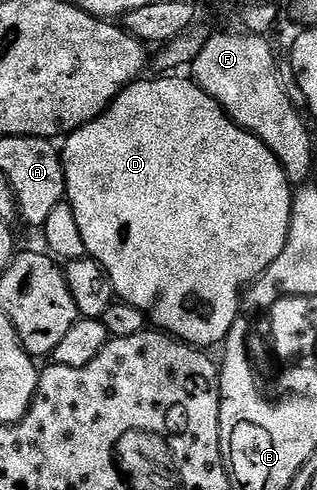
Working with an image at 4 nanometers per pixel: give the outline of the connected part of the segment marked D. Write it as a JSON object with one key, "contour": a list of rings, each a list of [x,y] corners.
{"contour":[[[142,77],[142,78],[139,78],[139,79],[138,79],[138,80],[137,80],[137,81],[135,81],[135,82],[132,82],[132,83],[129,83],[129,84],[128,84],[128,86],[126,86],[126,88],[125,88],[125,89],[124,89],[124,90],[123,90],[123,91],[121,91],[121,93],[119,93],[119,94],[118,94],[118,96],[117,96],[117,97],[116,97],[116,98],[115,98],[115,99],[113,99],[113,100],[112,100],[112,102],[111,102],[111,103],[110,103],[110,106],[109,106],[109,107],[107,107],[107,108],[106,108],[106,110],[105,110],[105,111],[103,111],[103,112],[102,112],[102,114],[101,114],[101,115],[98,115],[98,116],[97,116],[97,117],[95,117],[95,118],[94,118],[94,119],[93,119],[93,121],[92,121],[92,122],[90,122],[90,123],[85,123],[85,124],[84,124],[84,125],[83,125],[83,127],[78,127],[78,128],[77,128],[77,129],[75,129],[75,130],[74,130],[74,131],[73,131],[73,132],[72,132],[72,133],[71,133],[71,134],[70,134],[70,135],[68,135],[68,136],[65,136],[65,139],[64,139],[64,142],[63,142],[63,143],[66,143],[66,144],[64,144],[64,145],[63,145],[63,144],[61,144],[61,147],[60,147],[60,154],[61,154],[61,156],[62,156],[62,168],[63,168],[63,169],[64,169],[64,173],[65,173],[65,174],[66,174],[66,197],[65,197],[65,202],[68,202],[68,203],[70,203],[70,204],[71,204],[71,205],[72,205],[72,213],[76,213],[76,225],[80,225],[80,237],[84,237],[84,245],[85,245],[85,246],[86,246],[86,253],[87,253],[87,256],[89,256],[89,258],[92,258],[92,259],[94,259],[94,260],[96,260],[96,262],[97,262],[97,263],[98,263],[98,264],[100,264],[100,266],[101,266],[101,267],[102,267],[102,268],[104,268],[104,270],[105,270],[105,271],[106,271],[106,272],[107,272],[107,273],[108,273],[108,277],[109,277],[109,278],[110,278],[110,280],[111,280],[111,281],[112,281],[112,285],[113,285],[113,286],[114,286],[114,294],[115,294],[115,296],[117,296],[117,298],[118,298],[118,299],[119,299],[119,300],[121,300],[121,302],[124,302],[124,303],[126,303],[126,304],[128,304],[128,306],[130,306],[130,307],[135,307],[135,308],[136,308],[136,309],[140,309],[140,310],[141,310],[141,311],[144,311],[144,312],[147,312],[147,313],[148,313],[148,319],[149,319],[149,322],[150,322],[150,323],[151,323],[151,324],[153,324],[153,326],[154,326],[154,327],[155,327],[155,328],[157,328],[157,330],[160,330],[160,331],[164,331],[164,332],[166,332],[166,334],[168,334],[168,335],[172,335],[172,336],[174,336],[174,338],[175,338],[175,339],[181,339],[181,340],[182,340],[182,342],[183,342],[183,343],[189,343],[189,344],[190,344],[190,346],[192,346],[192,347],[196,347],[196,348],[199,348],[199,349],[211,349],[211,348],[210,348],[210,347],[214,347],[214,346],[216,346],[216,347],[215,347],[215,348],[217,348],[217,347],[218,347],[218,346],[219,346],[219,345],[222,345],[222,344],[225,344],[225,341],[226,341],[226,338],[227,338],[227,337],[228,337],[228,333],[229,333],[229,332],[230,332],[230,330],[231,330],[231,329],[232,329],[232,325],[233,325],[233,324],[234,324],[234,323],[235,323],[235,321],[237,321],[237,320],[238,320],[238,318],[240,318],[240,311],[238,311],[238,303],[239,303],[239,307],[240,307],[240,300],[241,300],[241,299],[242,299],[242,298],[243,298],[243,295],[244,295],[244,289],[246,289],[246,288],[249,288],[249,287],[250,287],[250,286],[251,286],[251,284],[253,284],[253,283],[254,283],[254,282],[255,282],[255,281],[257,281],[257,280],[259,280],[259,279],[261,279],[261,277],[262,277],[262,275],[263,275],[263,274],[264,274],[264,273],[265,273],[265,272],[266,272],[266,271],[267,271],[267,269],[269,269],[269,267],[270,267],[270,266],[271,266],[271,265],[272,265],[272,261],[276,261],[276,257],[280,257],[280,253],[281,253],[281,252],[282,252],[282,250],[283,250],[283,249],[284,249],[284,245],[285,245],[285,244],[286,244],[286,242],[287,242],[287,241],[288,241],[288,233],[289,233],[289,232],[290,232],[290,214],[291,214],[291,213],[292,213],[292,205],[293,205],[293,204],[294,204],[294,197],[293,197],[293,194],[292,194],[292,184],[291,184],[291,181],[290,181],[290,178],[289,178],[289,177],[287,177],[287,176],[286,176],[286,174],[285,174],[285,173],[284,173],[284,169],[283,169],[283,168],[282,168],[282,166],[281,166],[281,165],[280,165],[280,161],[279,161],[279,160],[278,160],[278,159],[277,159],[277,158],[276,158],[276,157],[275,157],[275,156],[274,156],[274,155],[273,155],[273,153],[272,153],[272,152],[271,152],[271,151],[270,151],[270,150],[269,150],[269,149],[268,149],[268,145],[264,145],[264,144],[263,144],[263,143],[261,143],[261,141],[260,141],[260,140],[258,140],[258,138],[257,138],[257,137],[256,137],[256,136],[254,136],[254,135],[253,135],[253,134],[252,134],[252,133],[248,133],[248,132],[247,132],[247,131],[246,131],[246,130],[244,130],[244,129],[243,129],[243,128],[242,128],[242,127],[241,127],[241,126],[240,126],[240,125],[236,125],[236,124],[235,124],[235,123],[234,123],[234,122],[233,122],[233,121],[231,121],[231,119],[230,119],[230,118],[229,118],[229,117],[227,117],[227,116],[226,116],[226,110],[224,110],[224,109],[223,109],[223,108],[222,108],[222,106],[221,106],[221,105],[220,105],[220,104],[219,104],[219,103],[217,103],[217,101],[216,101],[216,100],[214,100],[214,99],[213,99],[213,98],[212,98],[212,97],[208,97],[208,93],[204,93],[204,89],[200,89],[200,88],[199,88],[199,87],[198,87],[198,85],[197,85],[197,83],[195,83],[195,82],[193,82],[193,81],[191,81],[191,80],[190,80],[190,79],[189,79],[189,78],[186,78],[186,79],[187,79],[187,80],[186,80],[186,79],[174,79],[174,78],[178,78],[178,77],[154,77],[154,78],[158,78],[158,79],[146,79],[146,78],[147,78],[147,77]]]}

